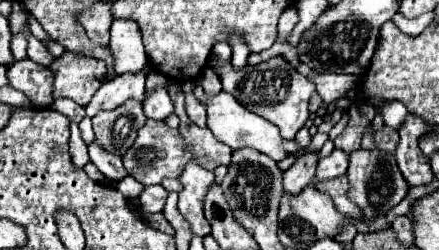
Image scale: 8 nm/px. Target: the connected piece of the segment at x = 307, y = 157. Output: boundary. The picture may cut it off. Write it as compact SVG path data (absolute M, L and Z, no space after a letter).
M319 150L299 154L297 160L295 160L295 164L283 174L285 192L289 192L289 194L299 194L301 188L309 186L311 180L313 180L313 176L315 176L317 160L319 160Z

